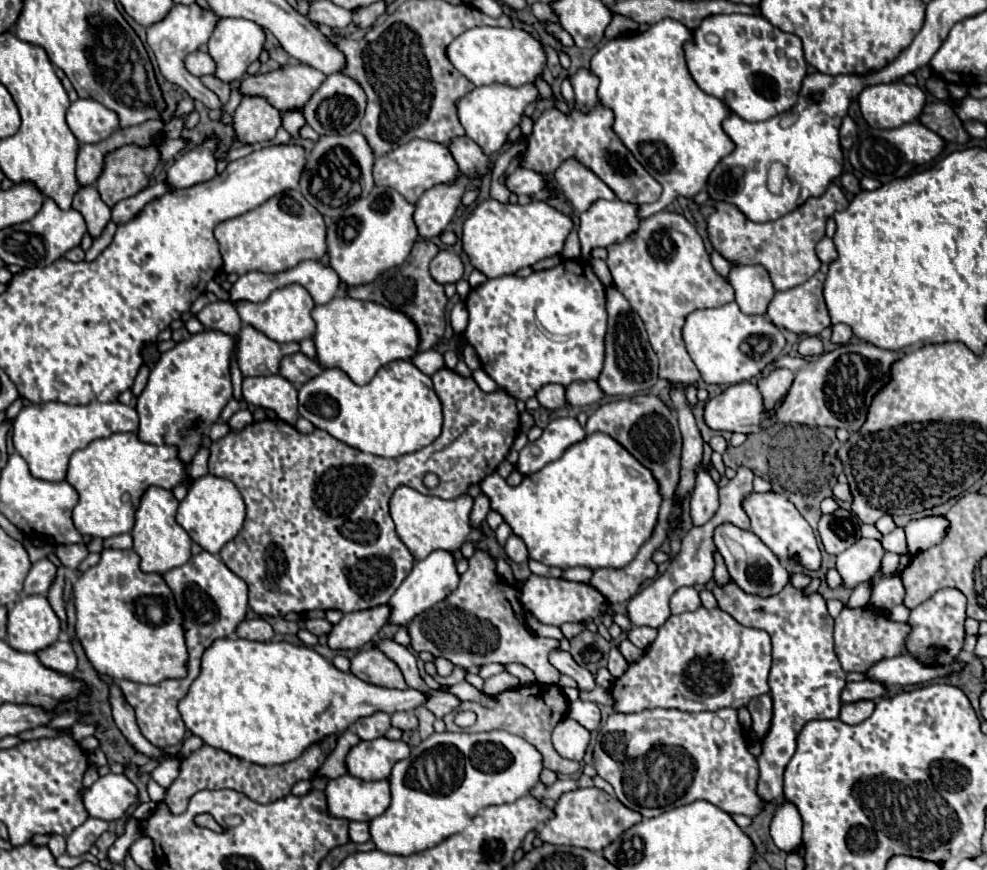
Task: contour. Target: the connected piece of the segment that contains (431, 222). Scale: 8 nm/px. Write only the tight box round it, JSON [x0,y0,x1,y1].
[414,176,466,240]

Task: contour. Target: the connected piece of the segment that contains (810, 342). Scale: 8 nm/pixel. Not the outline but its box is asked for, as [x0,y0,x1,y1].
[798,337,823,357]

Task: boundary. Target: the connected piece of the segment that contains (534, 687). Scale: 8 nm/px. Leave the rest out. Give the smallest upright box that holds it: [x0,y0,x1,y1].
[442,682,580,776]

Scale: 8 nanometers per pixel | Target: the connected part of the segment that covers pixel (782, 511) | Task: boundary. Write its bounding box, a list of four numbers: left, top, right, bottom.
[744,492,822,570]

